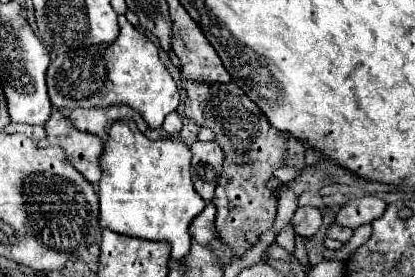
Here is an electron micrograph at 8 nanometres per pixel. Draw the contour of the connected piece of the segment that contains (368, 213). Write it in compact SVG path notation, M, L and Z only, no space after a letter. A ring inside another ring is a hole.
M367 195L361 199L351 199L337 211L335 223L341 227L355 229L355 227L371 223L373 219L383 215L385 207L387 207L385 201L381 201L379 197L373 197L373 195Z

